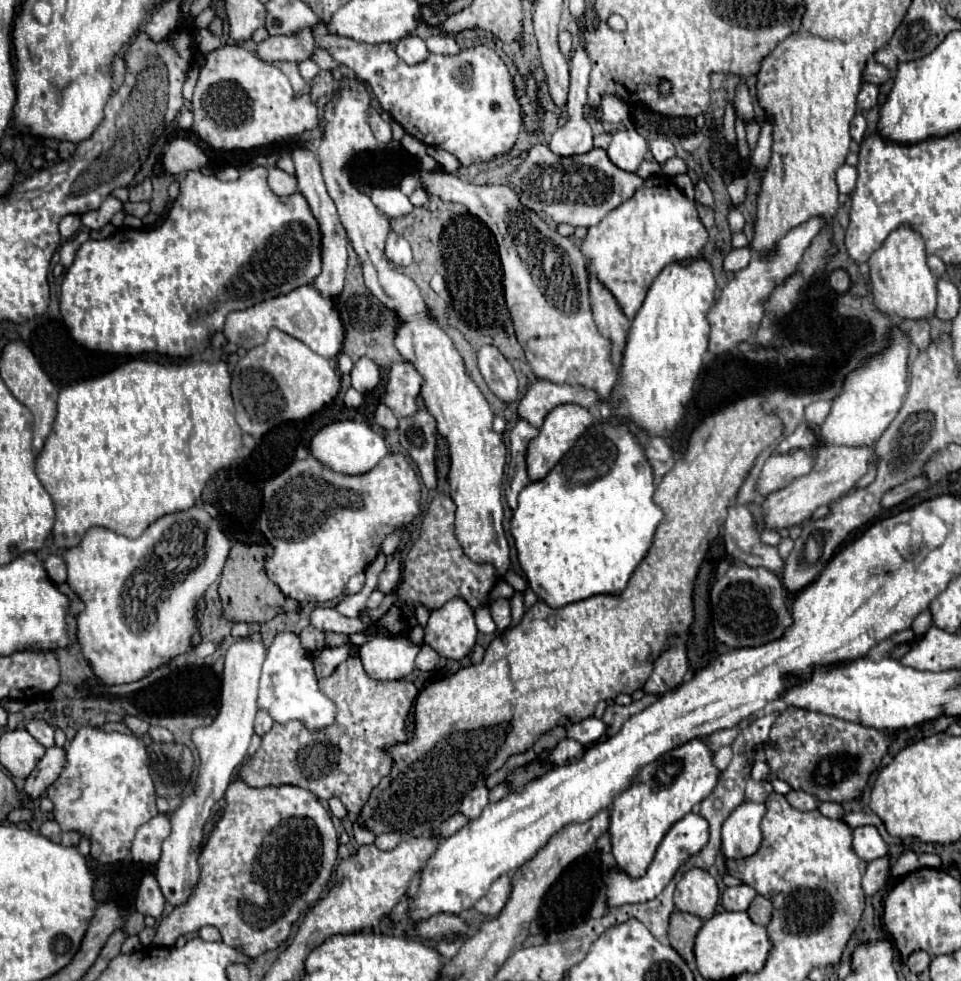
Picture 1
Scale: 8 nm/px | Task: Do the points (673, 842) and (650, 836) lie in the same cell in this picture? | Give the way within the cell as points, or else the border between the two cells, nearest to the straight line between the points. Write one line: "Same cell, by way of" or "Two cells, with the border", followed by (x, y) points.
Two cells, with the border (654, 858), (657, 848), (661, 845), (662, 839), (665, 838), (666, 831), (669, 831), (670, 827), (675, 823)

